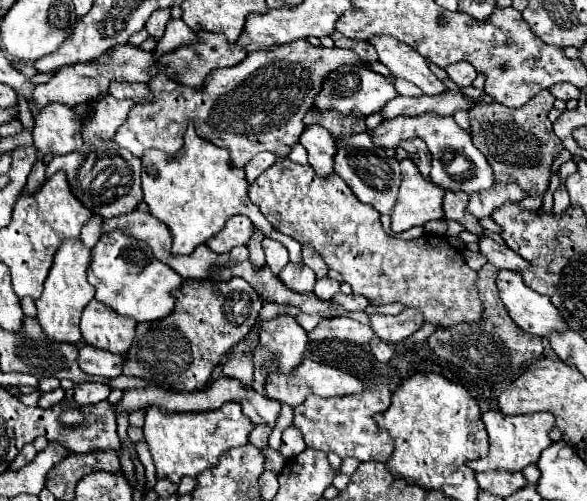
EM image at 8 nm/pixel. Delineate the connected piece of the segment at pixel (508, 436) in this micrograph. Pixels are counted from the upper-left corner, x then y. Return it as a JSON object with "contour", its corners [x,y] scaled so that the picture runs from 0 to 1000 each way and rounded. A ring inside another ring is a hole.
{"contour":[[[826,822],[819,830],[830,862],[833,862],[833,910],[799,922],[799,934],[809,942],[833,942],[833,938],[864,938],[864,942],[888,942],[901,926],[911,926],[922,902],[939,886],[935,858],[945,850],[945,838],[932,822],[911,822],[898,830],[860,830],[857,822]]]}

